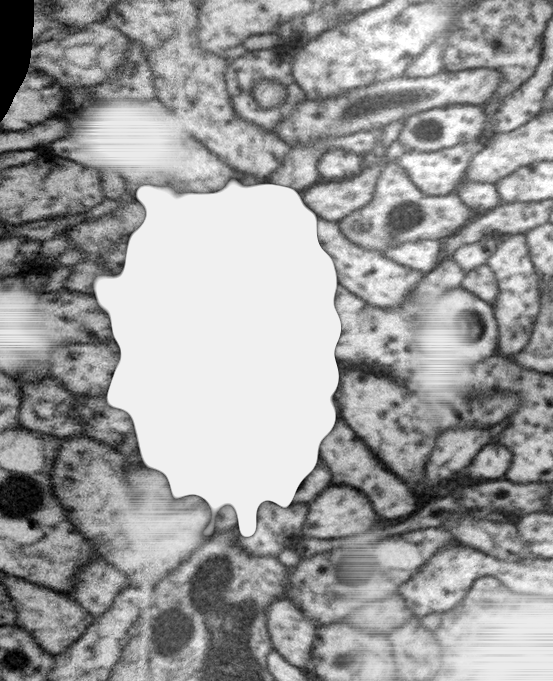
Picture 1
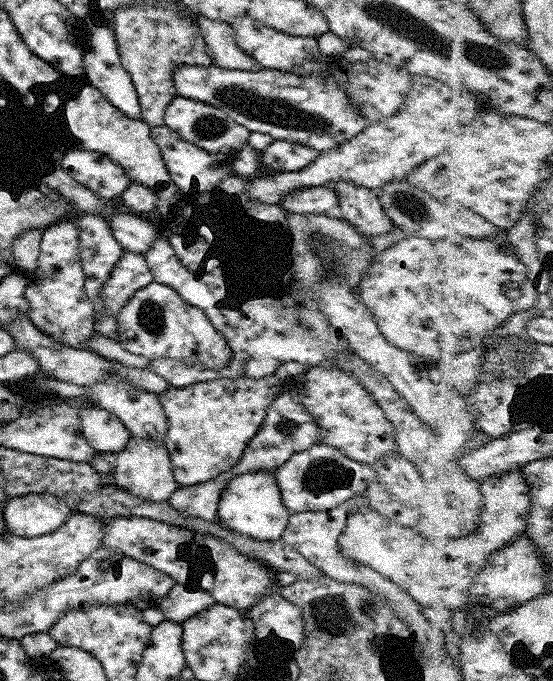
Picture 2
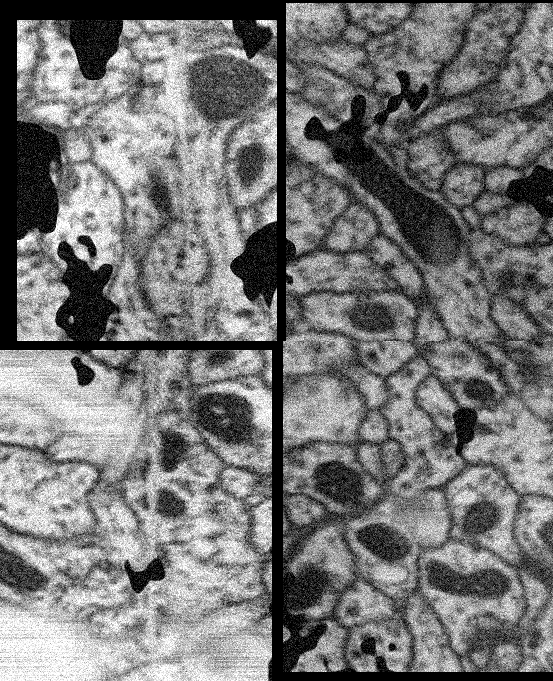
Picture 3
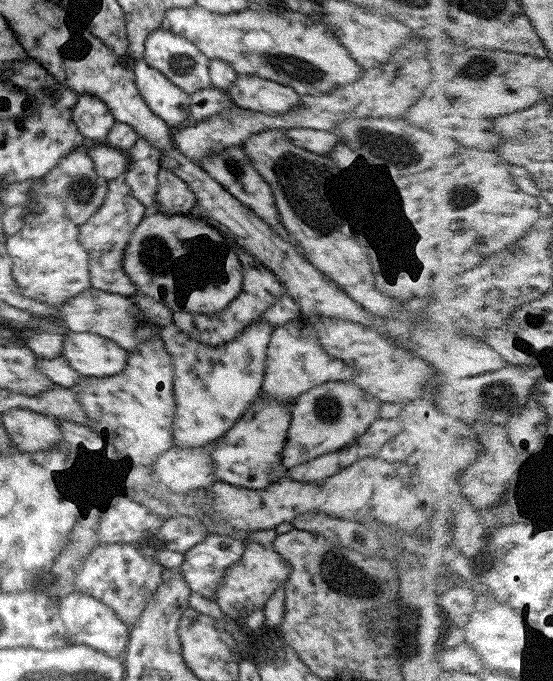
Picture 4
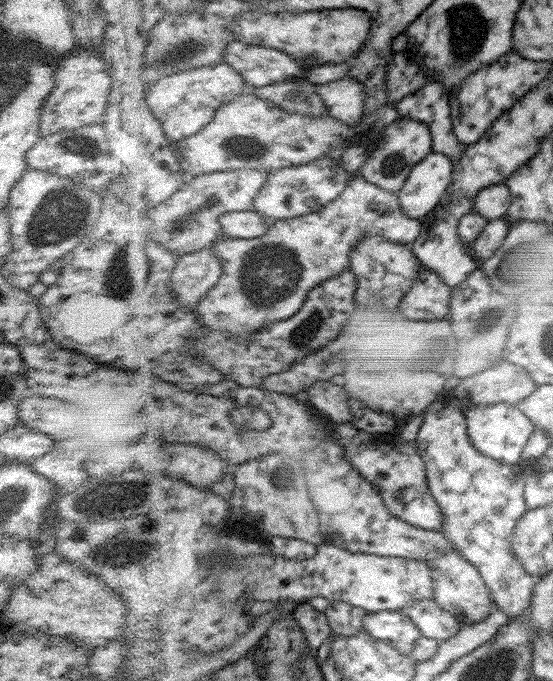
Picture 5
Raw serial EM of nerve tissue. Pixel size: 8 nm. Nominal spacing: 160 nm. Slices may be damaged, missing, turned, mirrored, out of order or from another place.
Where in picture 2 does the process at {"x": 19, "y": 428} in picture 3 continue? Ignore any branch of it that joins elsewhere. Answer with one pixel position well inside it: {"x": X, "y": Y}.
{"x": 281, "y": 156}

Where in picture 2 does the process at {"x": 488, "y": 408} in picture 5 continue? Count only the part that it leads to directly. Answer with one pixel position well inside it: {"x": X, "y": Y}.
{"x": 104, "y": 432}

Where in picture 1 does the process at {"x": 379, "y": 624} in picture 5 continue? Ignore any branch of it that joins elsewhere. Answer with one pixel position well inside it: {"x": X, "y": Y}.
{"x": 345, "y": 662}

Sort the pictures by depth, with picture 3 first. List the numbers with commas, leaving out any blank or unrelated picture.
3, 5, 4, 2, 1

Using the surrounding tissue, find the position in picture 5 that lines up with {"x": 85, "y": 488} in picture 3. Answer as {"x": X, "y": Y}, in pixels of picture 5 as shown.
{"x": 216, "y": 263}

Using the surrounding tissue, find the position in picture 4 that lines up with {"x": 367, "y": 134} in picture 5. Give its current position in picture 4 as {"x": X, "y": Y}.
{"x": 203, "y": 40}

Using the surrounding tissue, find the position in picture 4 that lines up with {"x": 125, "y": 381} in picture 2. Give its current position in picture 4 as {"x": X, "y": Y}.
{"x": 124, "y": 317}

